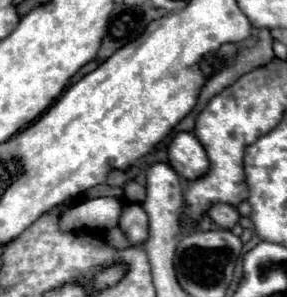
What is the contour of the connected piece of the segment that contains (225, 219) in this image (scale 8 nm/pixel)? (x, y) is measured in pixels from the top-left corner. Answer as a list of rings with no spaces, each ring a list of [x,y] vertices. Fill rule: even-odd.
[[[211,204],[209,210],[207,210],[209,218],[219,224],[221,228],[233,228],[237,222],[239,222],[239,212],[235,206],[229,206],[229,204]]]

